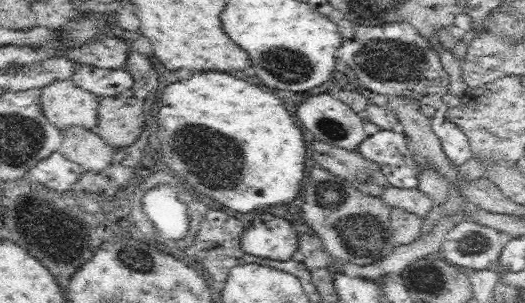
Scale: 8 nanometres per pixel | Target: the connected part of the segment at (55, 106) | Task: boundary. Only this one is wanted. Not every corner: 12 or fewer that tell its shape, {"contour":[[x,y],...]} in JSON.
{"contour":[[70,77],[40,88],[49,122],[93,128],[98,95]]}

